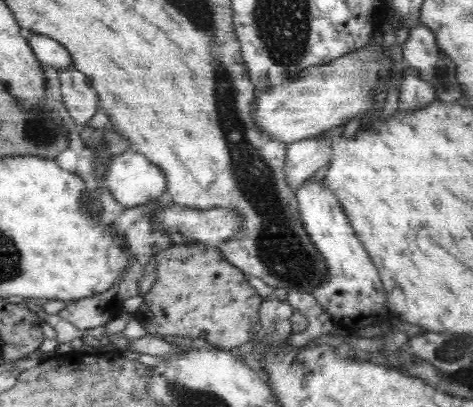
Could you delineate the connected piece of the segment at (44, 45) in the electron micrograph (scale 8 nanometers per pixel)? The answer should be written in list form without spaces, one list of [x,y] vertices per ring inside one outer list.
[[[36,33],[26,37],[26,40],[42,65],[55,69],[74,67],[73,57],[69,55],[69,50],[65,49],[61,43]]]

